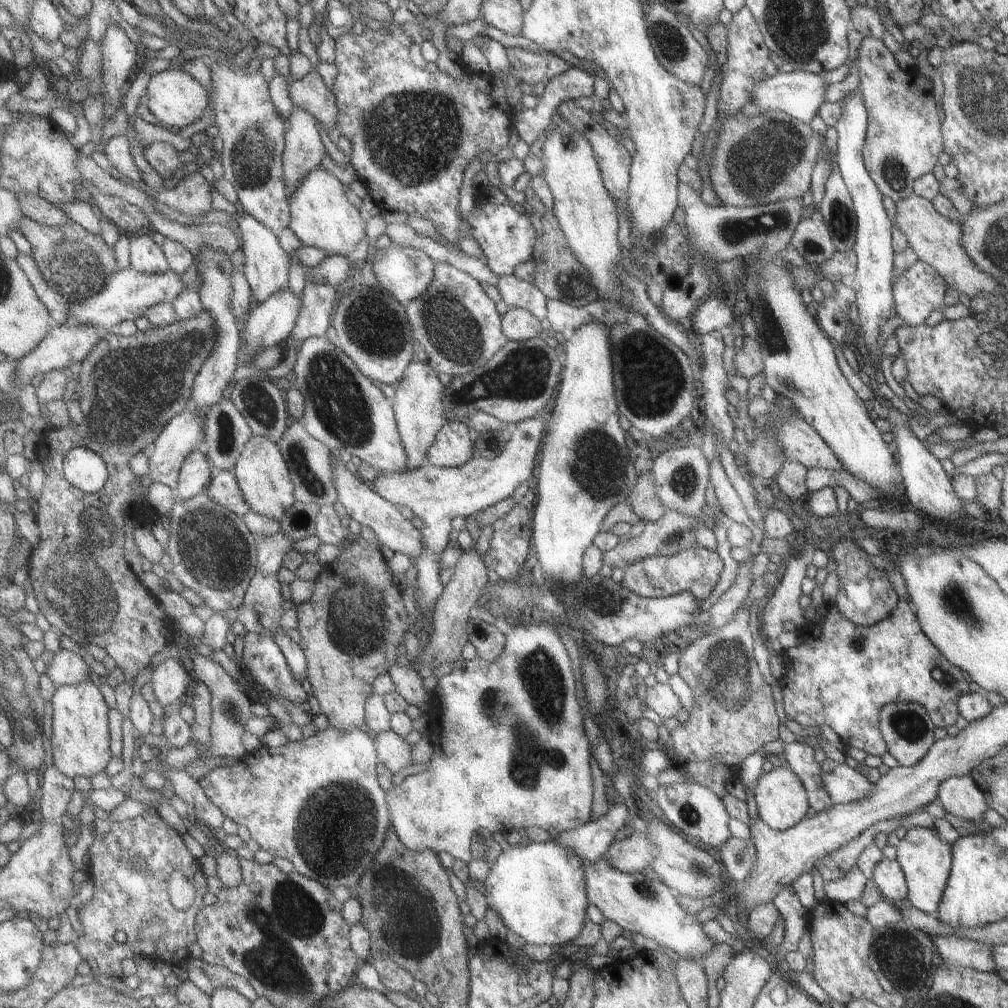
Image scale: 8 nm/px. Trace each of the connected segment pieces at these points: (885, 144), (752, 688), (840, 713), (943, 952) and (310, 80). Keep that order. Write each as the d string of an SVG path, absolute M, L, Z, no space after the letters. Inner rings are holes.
M863 37L861 42L861 46L859 46L859 50L857 50L857 56L855 58L850 59L851 66L855 67L858 70L859 82L858 87L855 91L860 94L862 98L863 104L865 105L865 110L867 113L868 123L865 131L864 143L861 149L863 164L865 170L869 173L869 176L873 179L877 190L882 194L882 196L889 196L891 200L896 203L897 201L901 201L906 196L909 196L912 193L911 186L913 181L916 178L919 178L921 174L925 174L927 172L931 172L932 168L935 168L937 162L937 154L942 151L942 138L940 135L940 122L939 122L939 112L937 112L937 102L935 102L935 98L932 93L932 82L931 79L927 76L921 74L916 68L913 70L903 70L896 61L894 54L891 53L885 45L883 45L883 41L881 39L876 39L873 37Z
M737 607L727 624L713 629L706 636L683 644L677 661L677 673L691 688L695 697L695 706L688 713L688 718L668 731L669 748L655 740L653 748L661 748L669 759L671 770L677 770L691 783L706 786L718 797L726 794L725 783L734 781L743 759L761 749L767 741L777 740L779 719L775 715L771 688L765 682L752 653L752 634L748 629L750 614L747 607Z
M898 598L895 609L880 622L865 626L853 625L844 620L834 608L827 608L826 617L819 623L819 632L805 632L805 638L796 647L784 650L786 672L777 680L781 688L785 716L801 726L821 728L829 726L845 747L856 748L867 755L881 757L887 748L879 733L878 713L888 703L919 704L929 716L934 727L946 729L955 723L958 711L955 705L960 695L969 692L961 670L952 666L920 630L910 604Z
M928 934L927 937L931 939L934 944L934 950L937 950L942 962L948 967L960 966L985 972L994 970L991 945L962 939L953 935Z
M317 62L313 66L313 70L306 74L303 78L292 82L289 85L288 91L292 98L295 107L302 108L307 112L310 112L317 121L321 121L328 129L336 127L339 128L338 118L341 117L340 110L338 107L337 98L334 90L332 91L321 76L321 73L317 70Z

